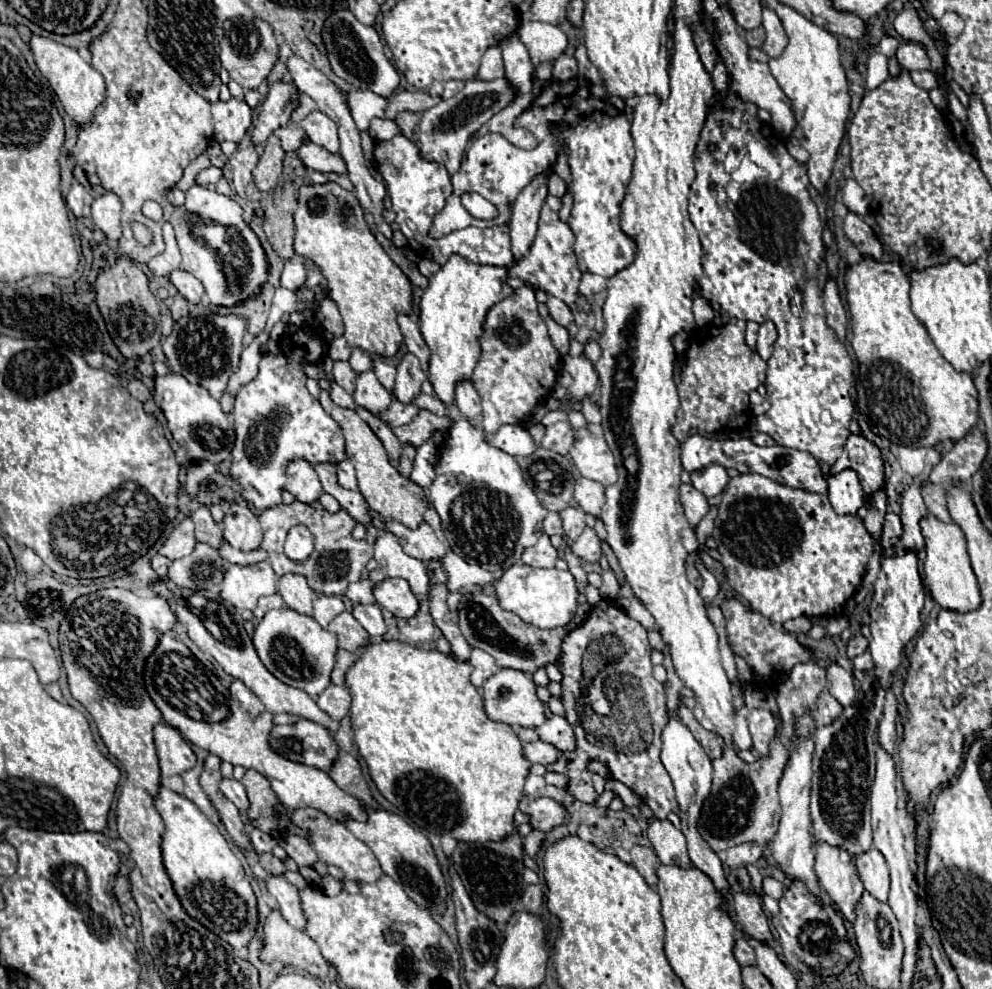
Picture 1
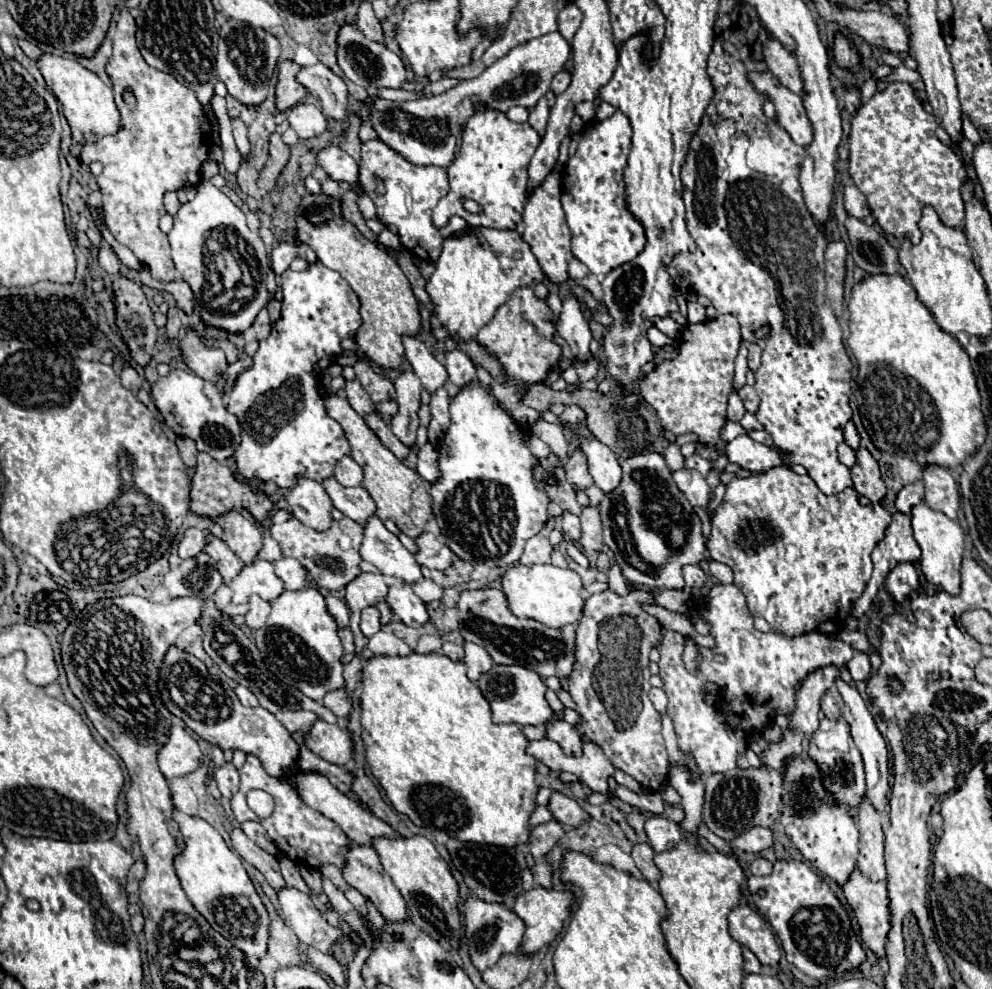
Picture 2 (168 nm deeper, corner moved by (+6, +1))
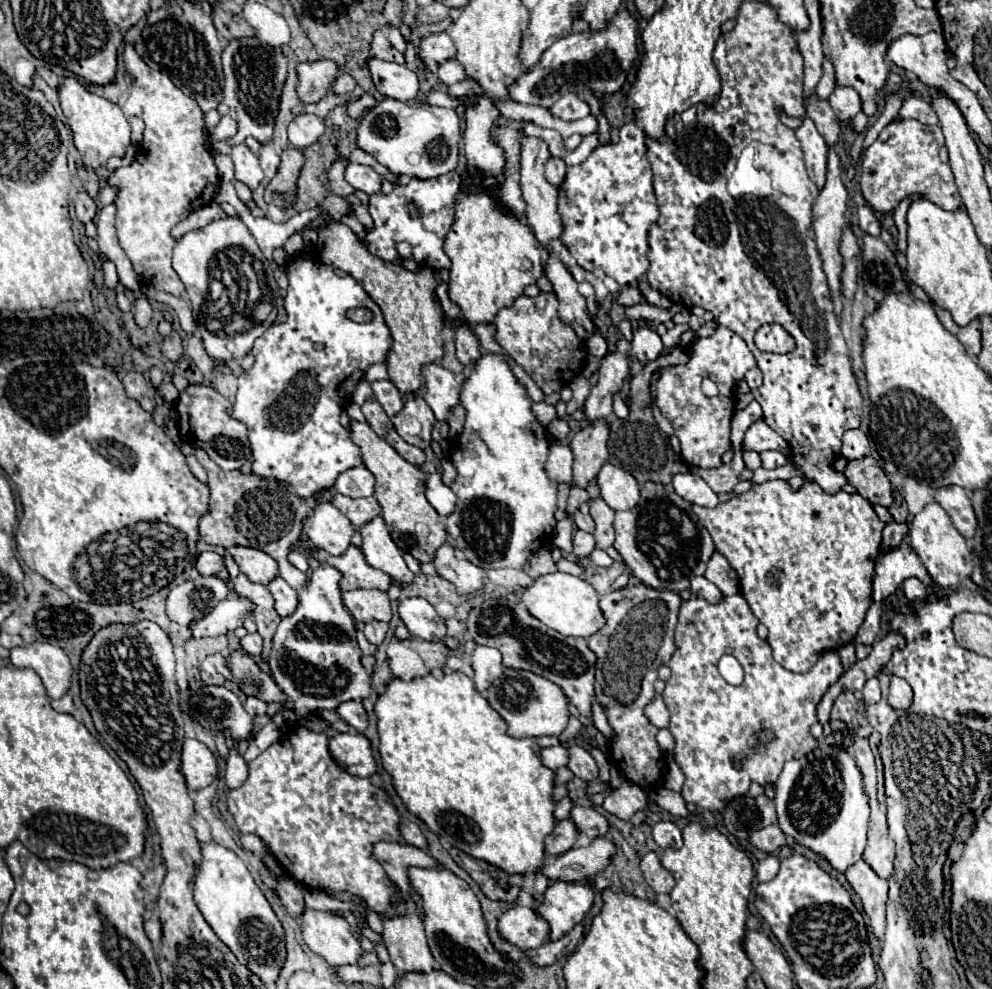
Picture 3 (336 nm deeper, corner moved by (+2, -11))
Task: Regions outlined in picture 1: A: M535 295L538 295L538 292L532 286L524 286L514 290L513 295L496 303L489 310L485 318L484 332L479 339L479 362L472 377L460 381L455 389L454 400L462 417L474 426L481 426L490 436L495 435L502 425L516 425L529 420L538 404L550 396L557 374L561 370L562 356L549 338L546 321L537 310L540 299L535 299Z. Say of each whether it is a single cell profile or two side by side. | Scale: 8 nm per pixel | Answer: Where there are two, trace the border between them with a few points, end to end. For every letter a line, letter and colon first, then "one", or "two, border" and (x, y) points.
A: two, border (470, 379), (480, 399), (481, 425)

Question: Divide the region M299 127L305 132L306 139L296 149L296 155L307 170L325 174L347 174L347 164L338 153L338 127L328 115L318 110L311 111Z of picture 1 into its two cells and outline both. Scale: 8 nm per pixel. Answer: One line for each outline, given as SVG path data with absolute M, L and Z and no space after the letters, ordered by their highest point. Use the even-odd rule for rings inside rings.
M318 110L311 111L299 127L305 132L306 140L312 141L312 144L320 145L331 153L338 153L338 127L328 115Z
M304 140L301 147L296 149L296 155L299 156L307 170L314 170L321 173L339 173L348 172L347 164L340 153L331 153L331 151L312 144L312 141Z

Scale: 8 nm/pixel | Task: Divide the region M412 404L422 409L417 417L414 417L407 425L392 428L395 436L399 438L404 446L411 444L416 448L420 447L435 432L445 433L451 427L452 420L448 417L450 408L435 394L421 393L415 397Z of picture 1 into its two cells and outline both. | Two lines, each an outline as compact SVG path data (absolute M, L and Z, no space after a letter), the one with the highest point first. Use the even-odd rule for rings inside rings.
M421 393L417 397L415 397L412 404L417 405L419 409L435 413L436 416L449 416L450 408L448 408L447 404L443 403L441 399L438 399L438 397L436 397L435 394L428 395L425 393Z
M421 410L407 425L392 428L392 431L404 446L411 444L417 448L426 443L435 432L445 433L451 424L450 417L436 416L435 413Z

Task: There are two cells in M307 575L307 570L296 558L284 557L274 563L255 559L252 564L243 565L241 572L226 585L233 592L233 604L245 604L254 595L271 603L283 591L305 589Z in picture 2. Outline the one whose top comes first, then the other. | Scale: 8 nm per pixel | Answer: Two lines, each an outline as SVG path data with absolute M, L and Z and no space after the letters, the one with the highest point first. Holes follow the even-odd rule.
M284 557L274 562L274 571L284 584L284 591L297 592L305 589L307 570L292 557Z
M261 559L243 565L241 572L226 585L233 592L233 604L245 604L254 595L271 603L284 591L284 584L274 571L274 563Z

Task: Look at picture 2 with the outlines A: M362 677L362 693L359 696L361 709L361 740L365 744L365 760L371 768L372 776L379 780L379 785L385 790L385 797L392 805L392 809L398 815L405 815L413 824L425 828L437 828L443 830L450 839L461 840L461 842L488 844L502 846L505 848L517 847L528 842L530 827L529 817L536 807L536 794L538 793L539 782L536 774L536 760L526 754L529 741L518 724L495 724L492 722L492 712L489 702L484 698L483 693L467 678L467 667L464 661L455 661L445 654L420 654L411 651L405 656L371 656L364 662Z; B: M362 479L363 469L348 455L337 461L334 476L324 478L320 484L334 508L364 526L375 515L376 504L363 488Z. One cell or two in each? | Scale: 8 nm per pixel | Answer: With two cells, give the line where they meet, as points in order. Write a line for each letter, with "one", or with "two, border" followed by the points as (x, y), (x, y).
A: one
B: two, border (334, 476), (343, 485), (361, 485)

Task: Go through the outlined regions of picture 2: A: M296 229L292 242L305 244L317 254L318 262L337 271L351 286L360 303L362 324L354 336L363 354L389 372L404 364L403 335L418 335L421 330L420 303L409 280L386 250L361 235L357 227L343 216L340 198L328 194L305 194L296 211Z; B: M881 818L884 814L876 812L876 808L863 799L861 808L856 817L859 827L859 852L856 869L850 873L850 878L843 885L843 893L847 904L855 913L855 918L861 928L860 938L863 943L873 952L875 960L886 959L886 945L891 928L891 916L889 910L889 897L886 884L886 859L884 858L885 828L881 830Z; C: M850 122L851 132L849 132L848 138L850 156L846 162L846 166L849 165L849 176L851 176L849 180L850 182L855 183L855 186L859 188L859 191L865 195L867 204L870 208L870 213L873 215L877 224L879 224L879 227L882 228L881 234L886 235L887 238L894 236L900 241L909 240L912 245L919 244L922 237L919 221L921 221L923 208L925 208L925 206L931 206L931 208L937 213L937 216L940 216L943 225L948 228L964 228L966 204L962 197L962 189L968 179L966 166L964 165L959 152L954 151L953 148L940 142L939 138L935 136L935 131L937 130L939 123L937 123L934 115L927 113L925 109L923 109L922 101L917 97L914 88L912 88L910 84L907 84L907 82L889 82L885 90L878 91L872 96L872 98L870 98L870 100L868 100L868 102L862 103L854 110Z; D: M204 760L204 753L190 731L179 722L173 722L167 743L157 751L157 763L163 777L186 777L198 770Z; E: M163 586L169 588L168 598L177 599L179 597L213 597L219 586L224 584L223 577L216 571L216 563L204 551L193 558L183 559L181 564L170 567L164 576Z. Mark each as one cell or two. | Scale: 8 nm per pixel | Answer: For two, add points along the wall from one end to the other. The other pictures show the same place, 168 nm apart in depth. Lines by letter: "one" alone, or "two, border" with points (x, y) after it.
A: one
B: two, border (856, 869), (858, 868), (871, 880), (885, 881)
C: one
D: one
E: one

